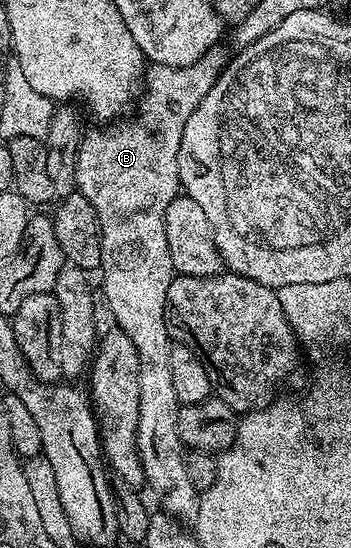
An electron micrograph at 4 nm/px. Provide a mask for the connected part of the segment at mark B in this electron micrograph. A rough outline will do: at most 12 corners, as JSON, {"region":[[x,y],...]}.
{"region":[[152,64],[135,114],[82,138],[104,306],[139,352],[137,451],[165,512],[196,520],[164,211],[183,129],[224,71]]}

